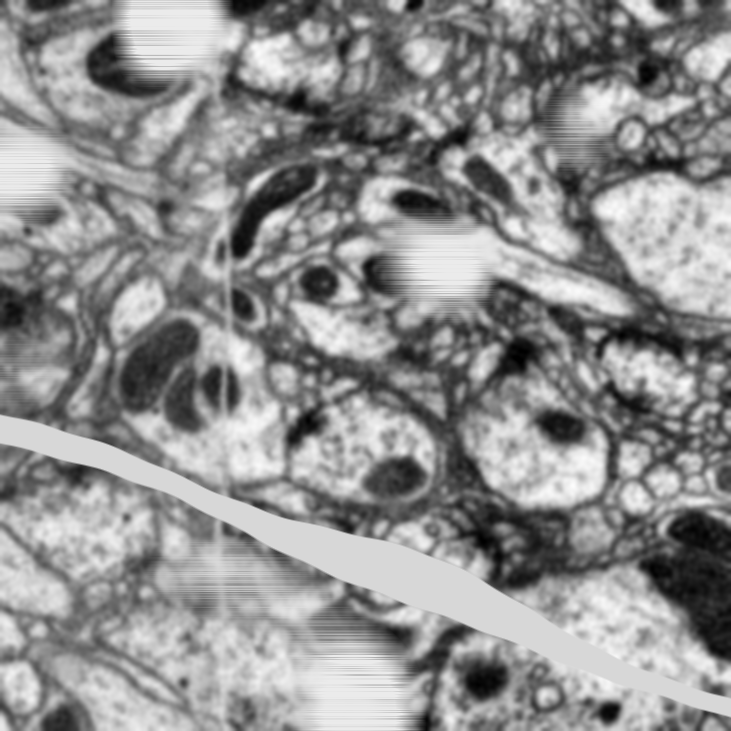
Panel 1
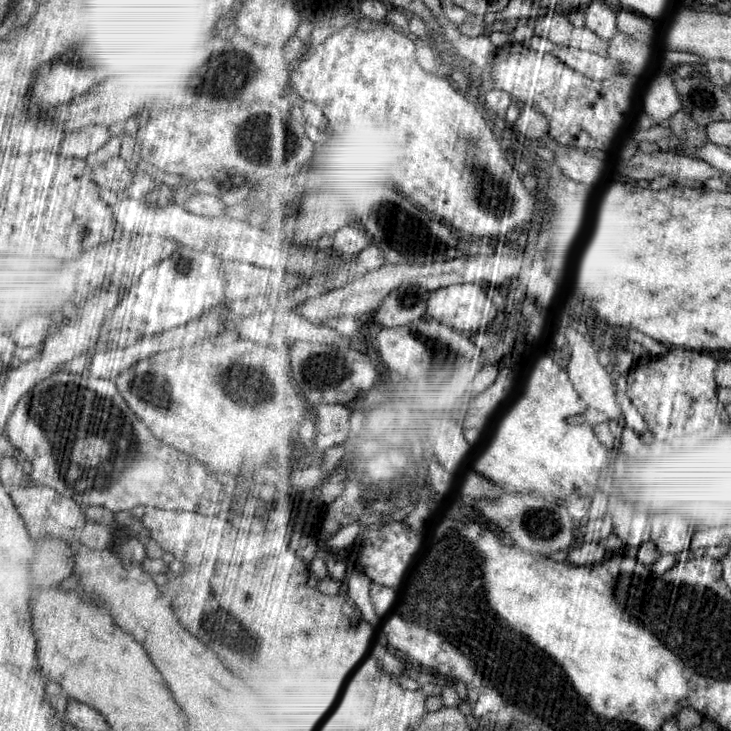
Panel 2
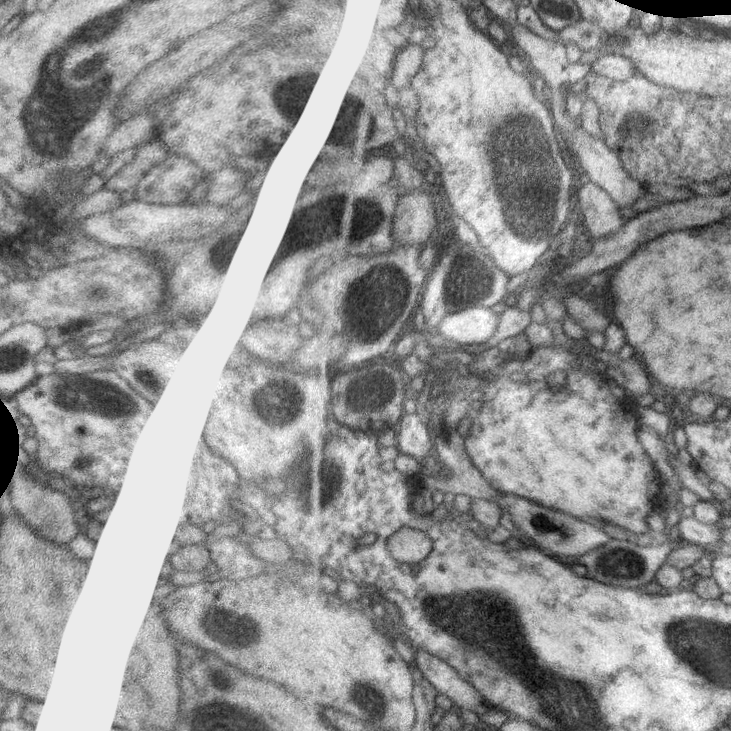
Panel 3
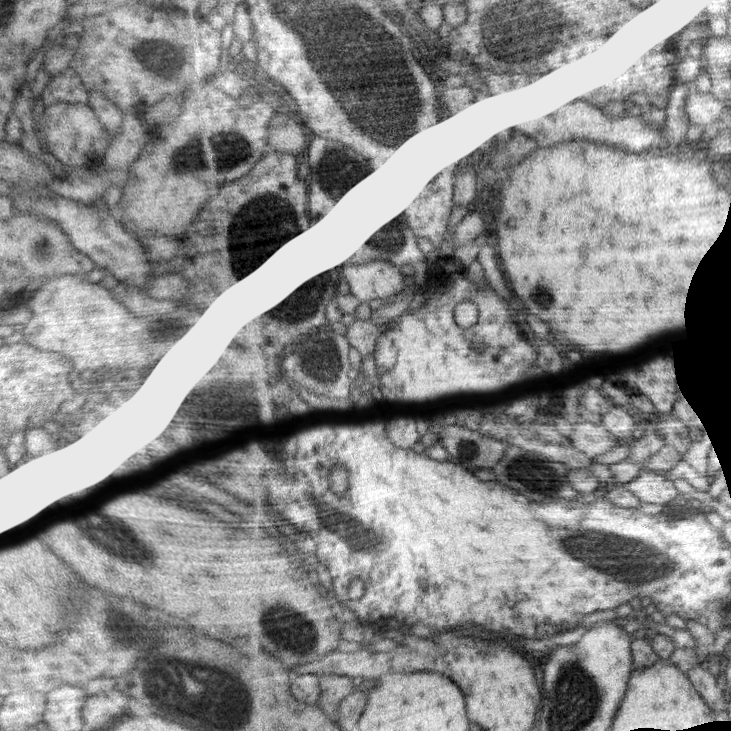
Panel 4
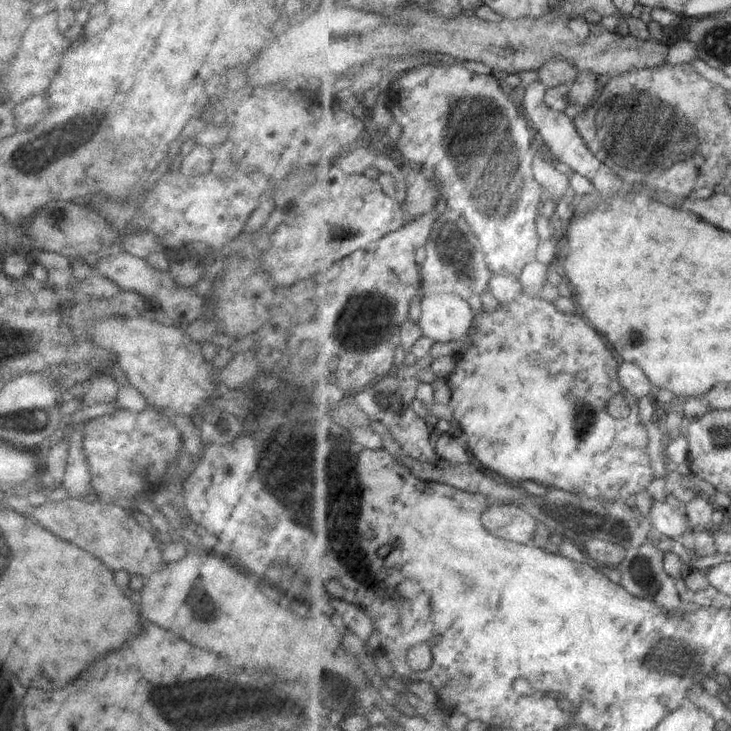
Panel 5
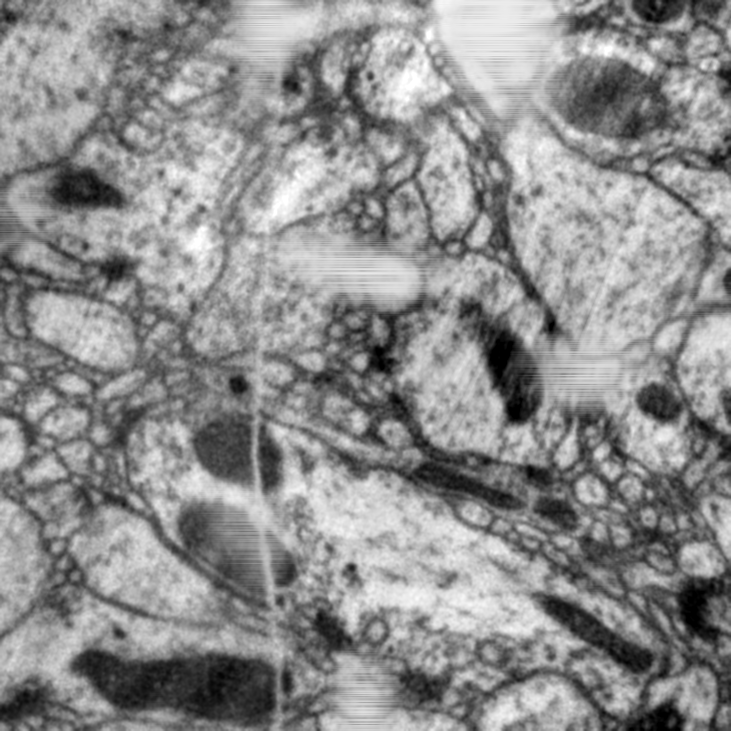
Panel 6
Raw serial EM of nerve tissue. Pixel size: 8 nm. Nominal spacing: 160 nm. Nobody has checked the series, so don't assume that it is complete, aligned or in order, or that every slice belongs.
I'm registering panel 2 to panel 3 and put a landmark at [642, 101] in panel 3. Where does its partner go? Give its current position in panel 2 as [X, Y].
[591, 88]

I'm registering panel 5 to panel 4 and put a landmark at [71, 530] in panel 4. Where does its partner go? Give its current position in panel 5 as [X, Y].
[186, 618]

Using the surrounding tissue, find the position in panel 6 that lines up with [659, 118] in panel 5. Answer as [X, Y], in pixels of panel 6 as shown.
[603, 80]

